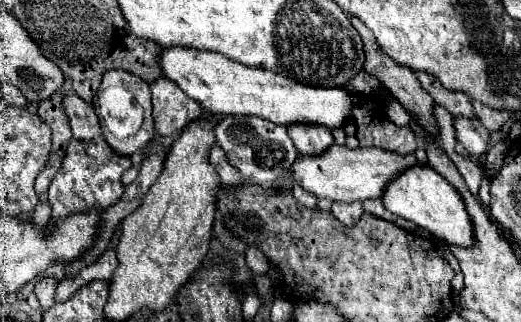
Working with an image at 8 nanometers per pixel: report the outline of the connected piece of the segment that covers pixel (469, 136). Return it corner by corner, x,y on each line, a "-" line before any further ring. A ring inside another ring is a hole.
458,118
454,120
456,128
456,138
458,142
468,150
470,156
484,156
490,150
490,132
478,122
478,120
468,120
468,118

